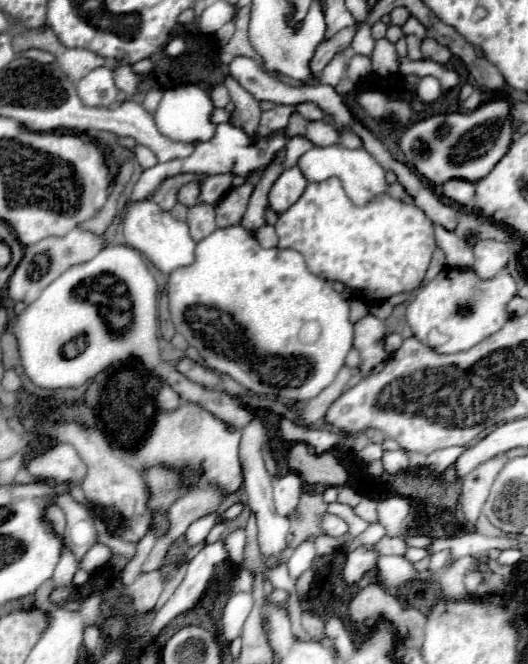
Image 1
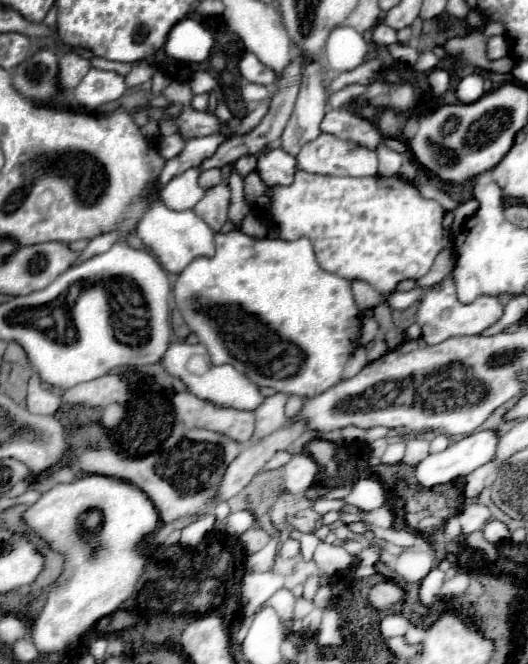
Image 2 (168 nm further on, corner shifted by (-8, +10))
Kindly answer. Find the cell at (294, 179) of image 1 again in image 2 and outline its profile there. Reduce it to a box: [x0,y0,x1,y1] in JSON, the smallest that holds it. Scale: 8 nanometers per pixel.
[258,146,296,186]

